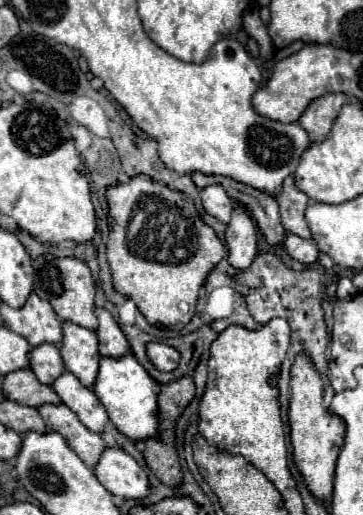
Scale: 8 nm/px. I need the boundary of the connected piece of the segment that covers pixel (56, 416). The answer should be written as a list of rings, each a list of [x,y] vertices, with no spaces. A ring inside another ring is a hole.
[[[42,405],[38,413],[46,421],[48,429],[64,435],[68,445],[84,459],[84,463],[88,463],[88,467],[96,467],[100,455],[108,447],[98,433],[86,429],[66,405]]]

